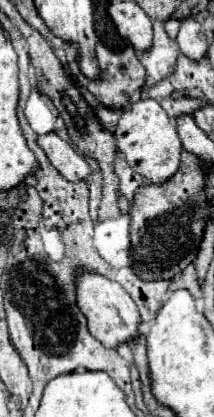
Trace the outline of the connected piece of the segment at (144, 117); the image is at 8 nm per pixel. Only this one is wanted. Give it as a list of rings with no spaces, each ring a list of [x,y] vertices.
[[[144,98],[140,102],[132,102],[128,108],[124,108],[122,118],[118,120],[114,138],[116,138],[118,150],[126,156],[126,162],[138,174],[142,174],[148,182],[162,184],[178,170],[182,144],[176,134],[176,124],[174,124],[174,120],[168,118],[168,114],[162,110],[162,106],[156,100]]]

